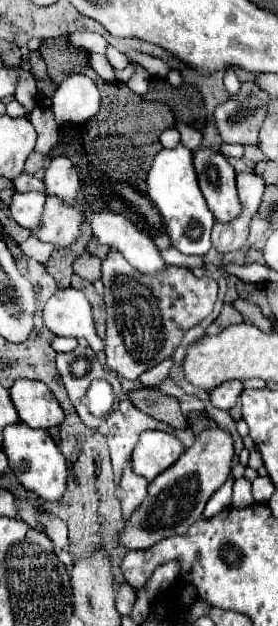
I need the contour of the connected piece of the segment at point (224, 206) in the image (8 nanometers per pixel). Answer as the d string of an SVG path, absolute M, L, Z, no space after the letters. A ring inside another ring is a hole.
M196 148L194 170L198 174L200 190L218 222L230 222L240 212L236 196L236 172L222 152L212 148Z

